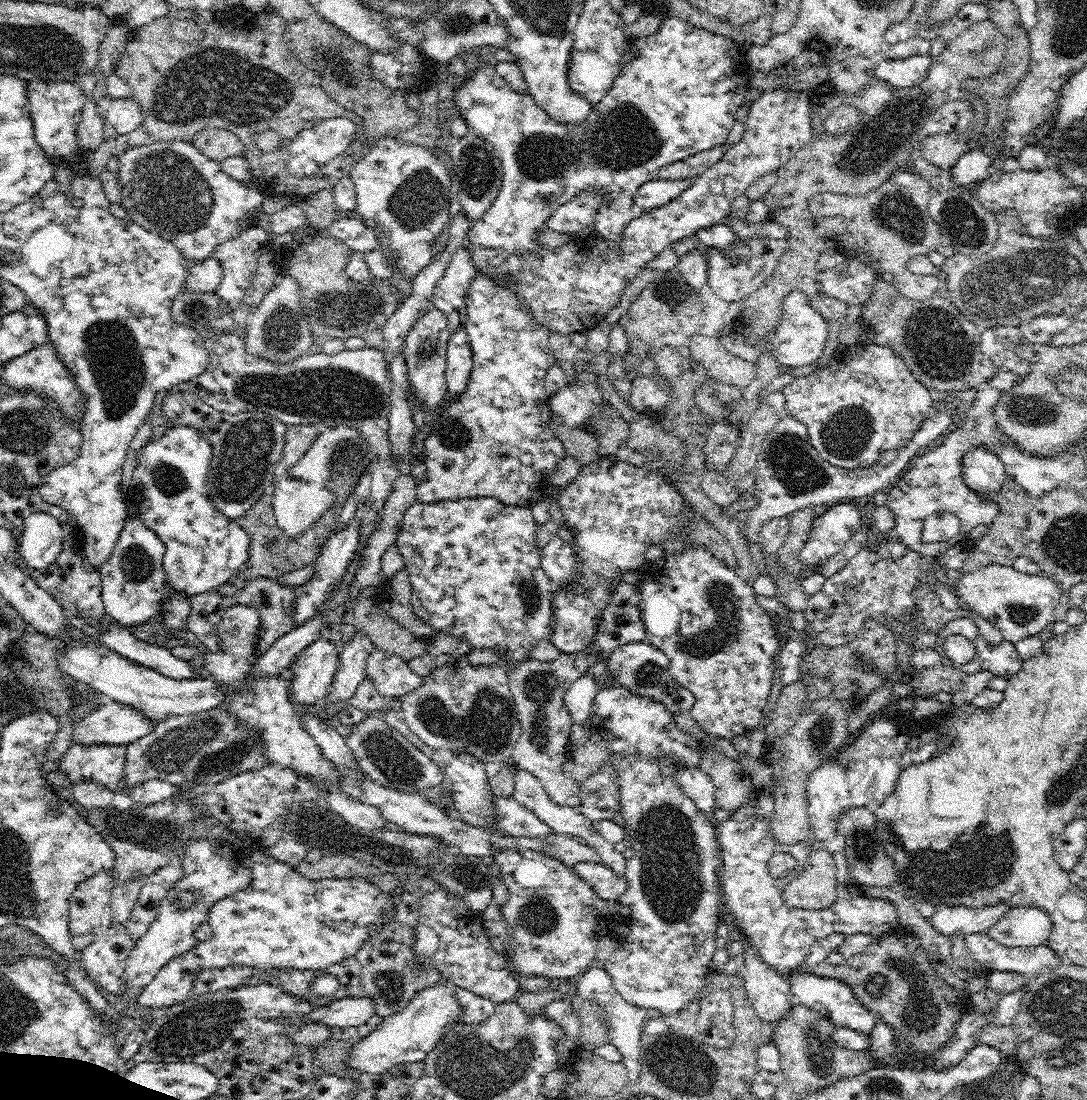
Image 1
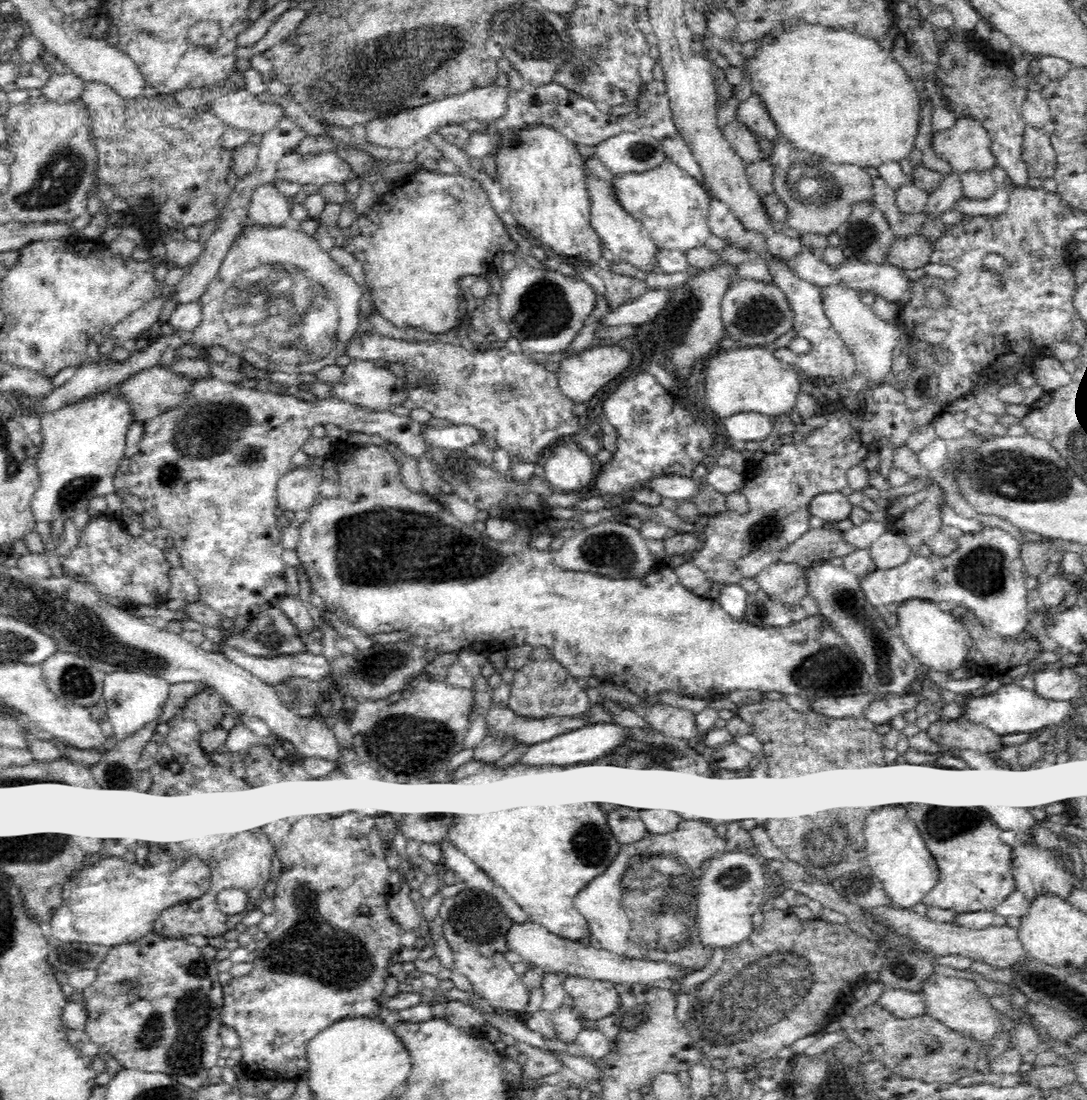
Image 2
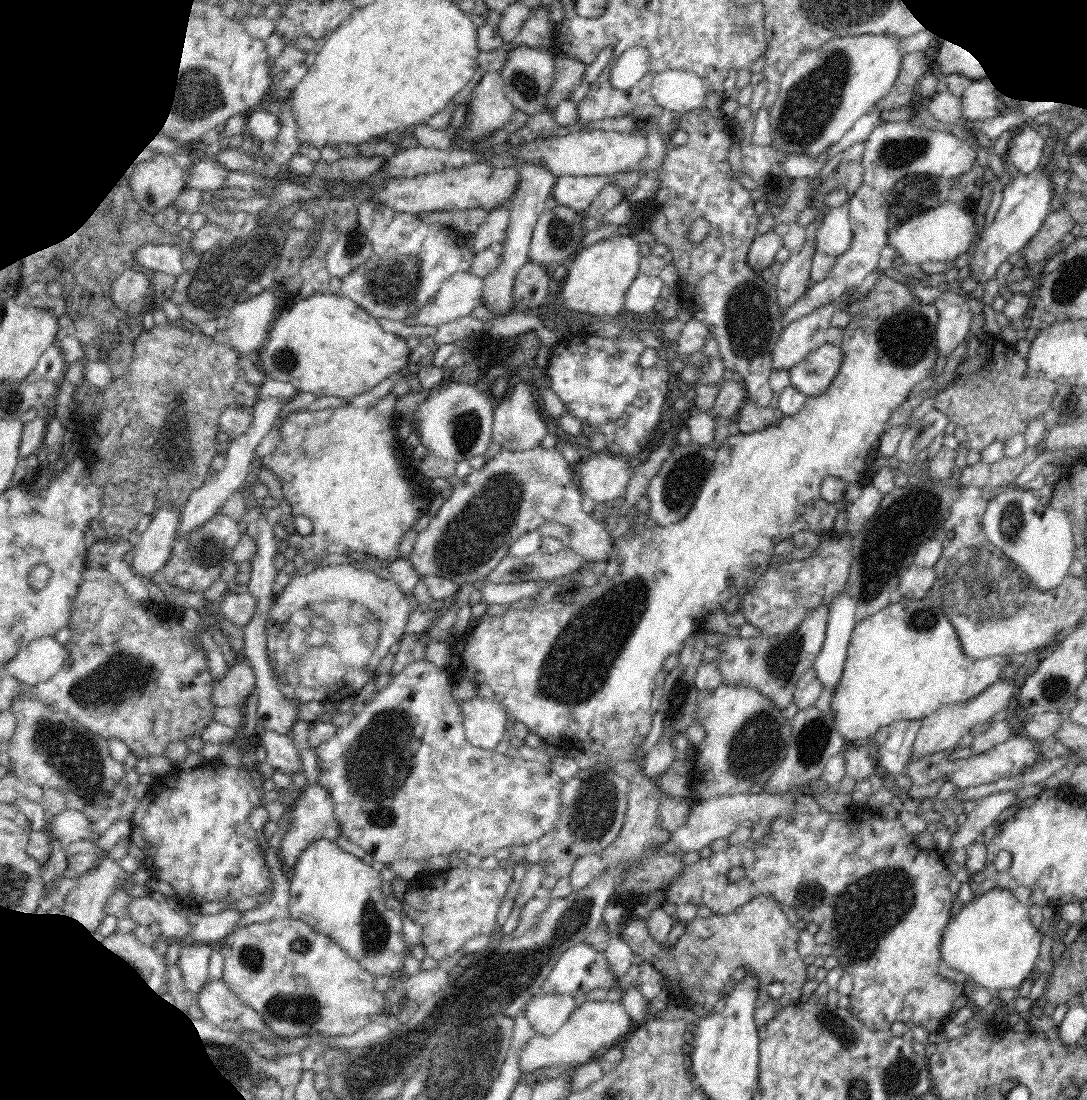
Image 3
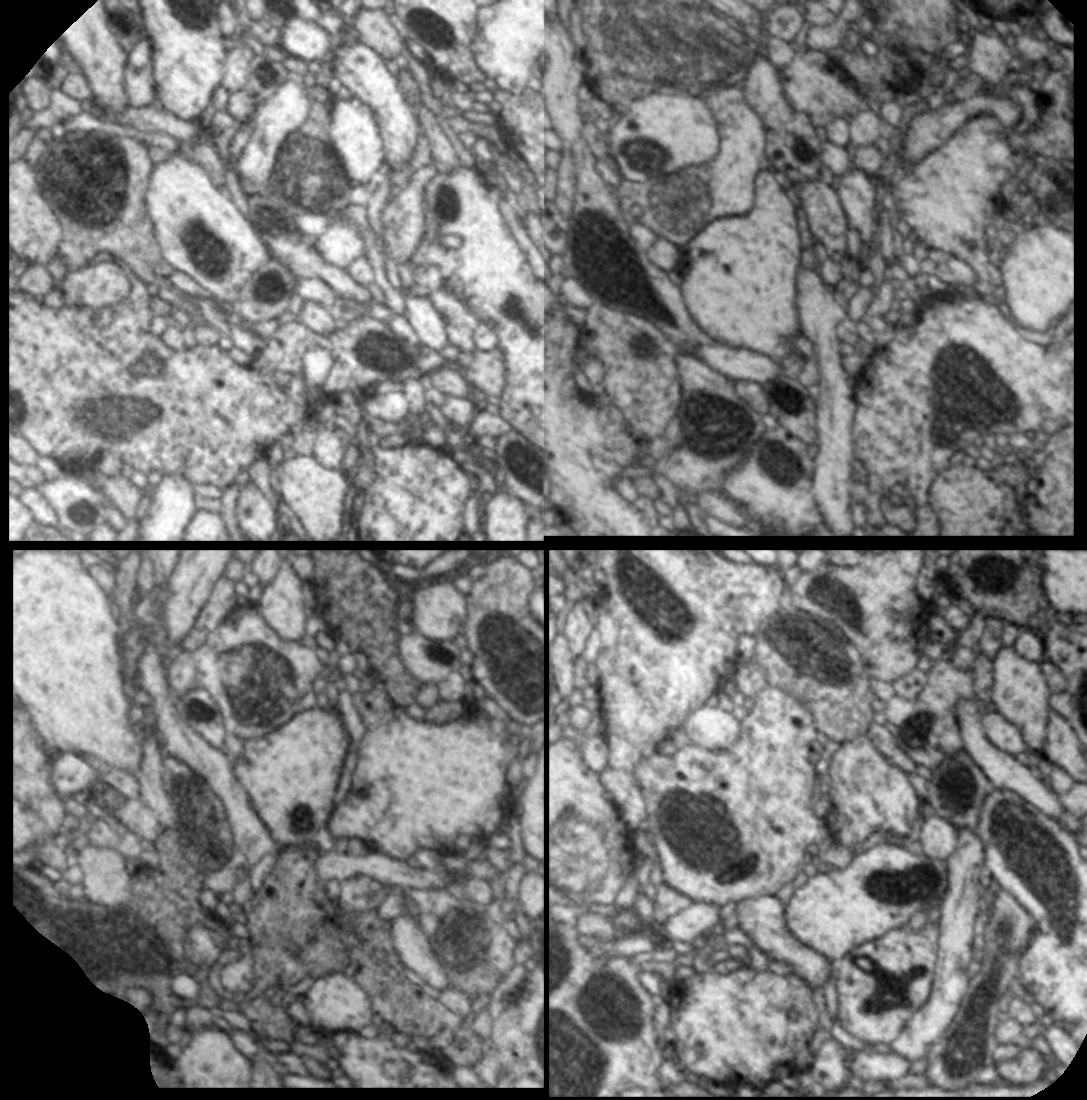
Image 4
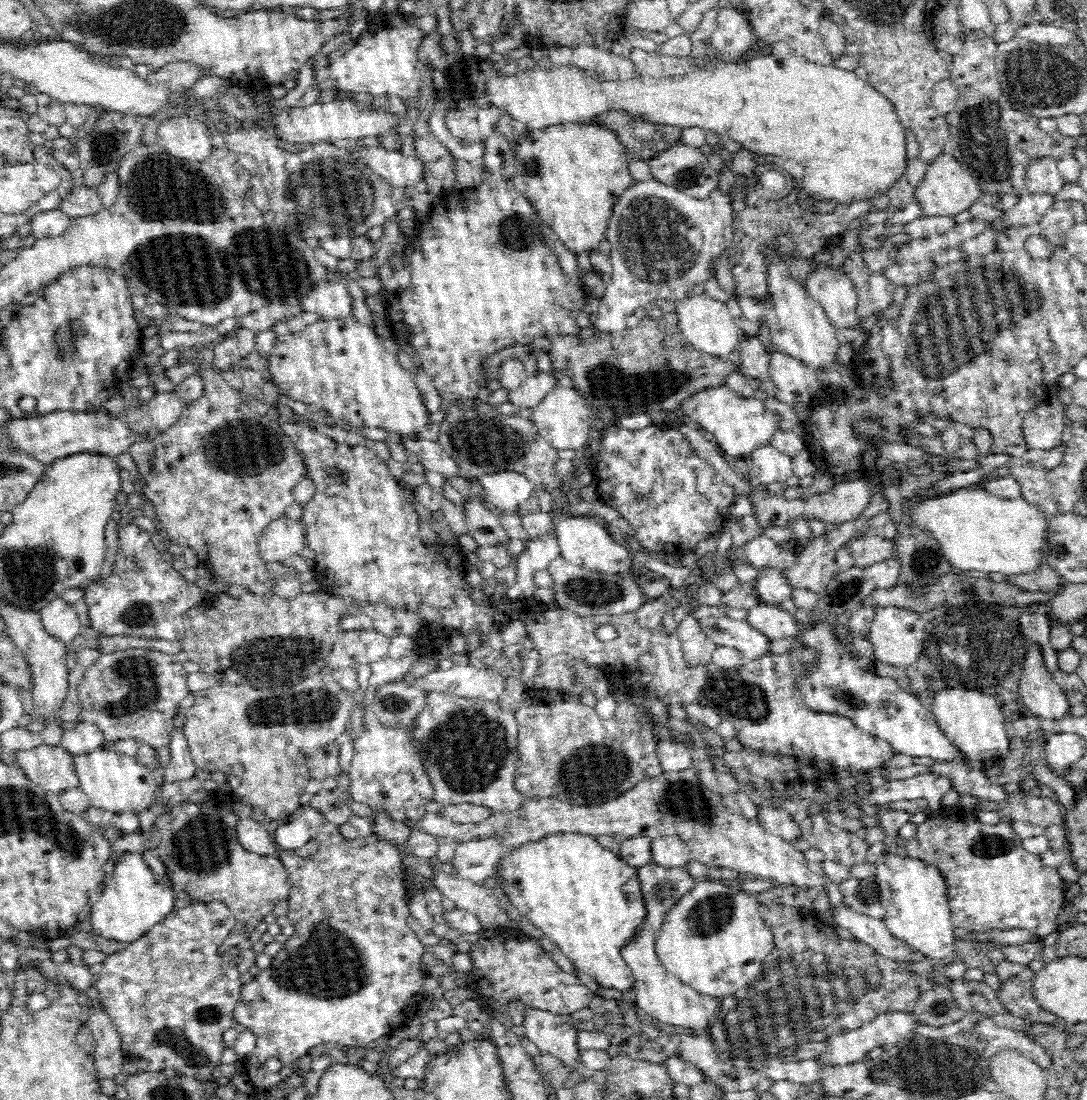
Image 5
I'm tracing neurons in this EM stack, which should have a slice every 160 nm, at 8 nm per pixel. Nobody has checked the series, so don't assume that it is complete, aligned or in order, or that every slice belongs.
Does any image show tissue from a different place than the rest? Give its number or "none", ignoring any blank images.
1

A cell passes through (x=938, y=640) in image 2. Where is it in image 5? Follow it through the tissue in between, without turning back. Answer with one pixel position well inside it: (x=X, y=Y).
(x=972, y=722)

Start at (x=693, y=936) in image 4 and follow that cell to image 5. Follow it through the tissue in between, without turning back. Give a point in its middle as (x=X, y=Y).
(x=166, y=409)

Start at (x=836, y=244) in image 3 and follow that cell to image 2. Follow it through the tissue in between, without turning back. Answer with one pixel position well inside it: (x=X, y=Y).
(x=892, y=550)

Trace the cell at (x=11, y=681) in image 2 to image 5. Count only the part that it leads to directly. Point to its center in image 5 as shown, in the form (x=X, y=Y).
(x=116, y=783)

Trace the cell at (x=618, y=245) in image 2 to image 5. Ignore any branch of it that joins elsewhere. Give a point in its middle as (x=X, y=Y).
(x=707, y=323)

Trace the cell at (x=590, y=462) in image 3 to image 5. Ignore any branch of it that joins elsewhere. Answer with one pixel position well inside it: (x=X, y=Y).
(x=581, y=541)

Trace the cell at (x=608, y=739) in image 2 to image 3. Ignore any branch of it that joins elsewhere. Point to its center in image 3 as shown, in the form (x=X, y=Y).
(x=830, y=667)

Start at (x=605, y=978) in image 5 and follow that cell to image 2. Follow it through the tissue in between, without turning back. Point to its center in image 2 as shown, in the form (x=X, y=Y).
(x=544, y=850)

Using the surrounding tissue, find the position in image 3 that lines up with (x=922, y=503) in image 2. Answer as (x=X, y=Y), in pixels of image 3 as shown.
(x=798, y=177)

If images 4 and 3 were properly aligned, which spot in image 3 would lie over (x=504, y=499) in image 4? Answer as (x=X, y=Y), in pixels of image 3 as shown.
(x=644, y=473)

